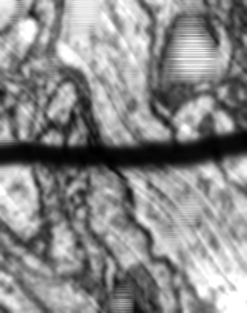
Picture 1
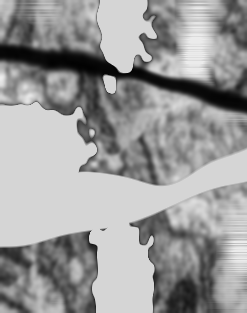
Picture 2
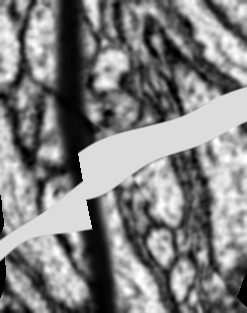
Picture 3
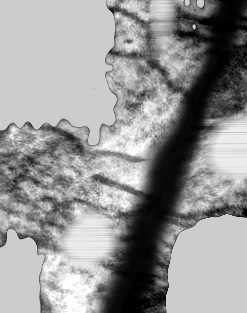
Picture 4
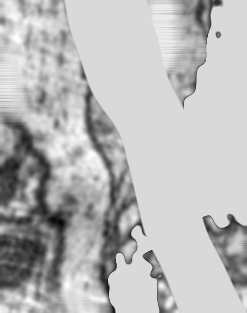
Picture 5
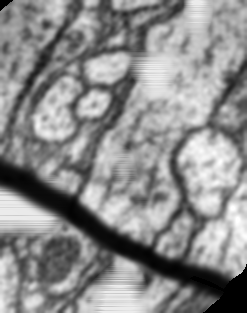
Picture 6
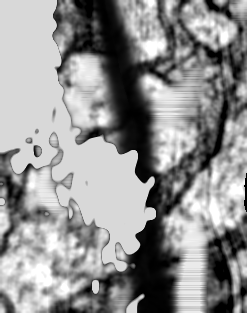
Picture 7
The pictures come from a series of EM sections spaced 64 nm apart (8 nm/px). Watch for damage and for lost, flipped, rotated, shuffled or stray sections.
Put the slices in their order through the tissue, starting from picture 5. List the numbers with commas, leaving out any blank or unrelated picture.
5, 4, 1, 7, 3, 6, 2

